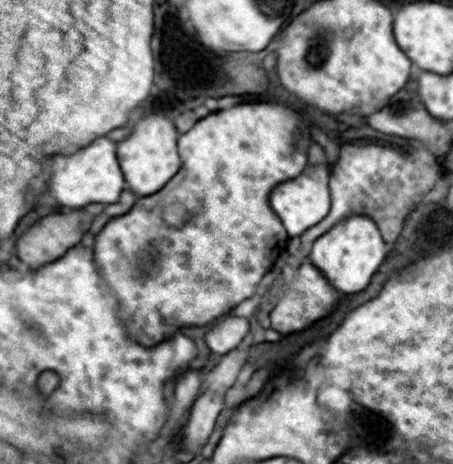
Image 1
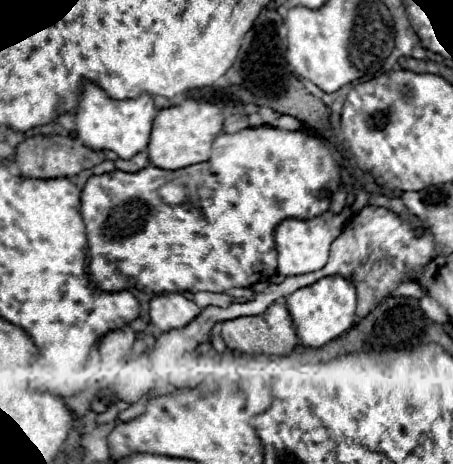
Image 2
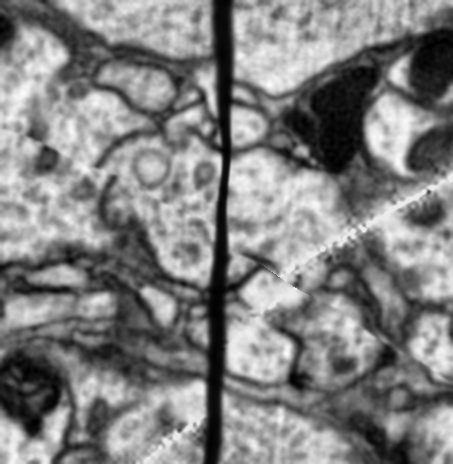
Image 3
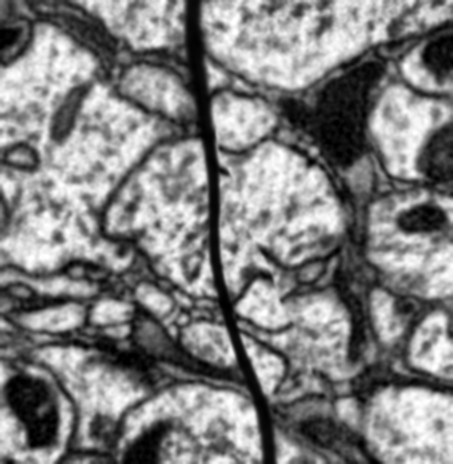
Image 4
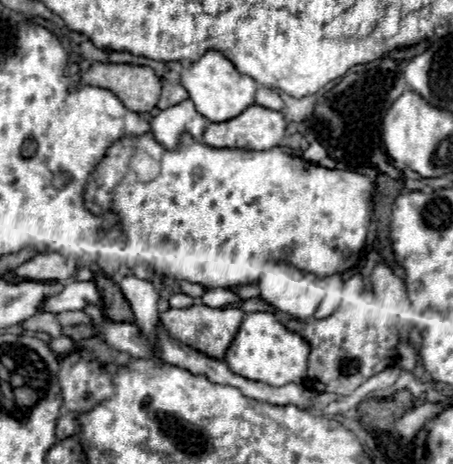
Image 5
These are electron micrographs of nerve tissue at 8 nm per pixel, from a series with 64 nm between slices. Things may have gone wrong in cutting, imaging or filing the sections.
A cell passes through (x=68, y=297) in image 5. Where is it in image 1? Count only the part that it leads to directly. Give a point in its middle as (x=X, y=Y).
(x=224, y=377)

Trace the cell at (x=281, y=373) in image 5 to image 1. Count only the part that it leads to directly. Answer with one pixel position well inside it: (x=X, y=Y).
(x=351, y=253)

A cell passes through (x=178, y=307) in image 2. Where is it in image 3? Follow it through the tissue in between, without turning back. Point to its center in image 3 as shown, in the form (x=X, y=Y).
(x=163, y=306)

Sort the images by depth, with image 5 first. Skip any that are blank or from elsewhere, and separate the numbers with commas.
5, 3, 4, 1, 2

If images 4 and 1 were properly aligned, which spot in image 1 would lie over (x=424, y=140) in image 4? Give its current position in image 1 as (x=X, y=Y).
(x=250, y=1)

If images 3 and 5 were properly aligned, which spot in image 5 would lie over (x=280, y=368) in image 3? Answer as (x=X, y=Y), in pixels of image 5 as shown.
(x=292, y=370)

